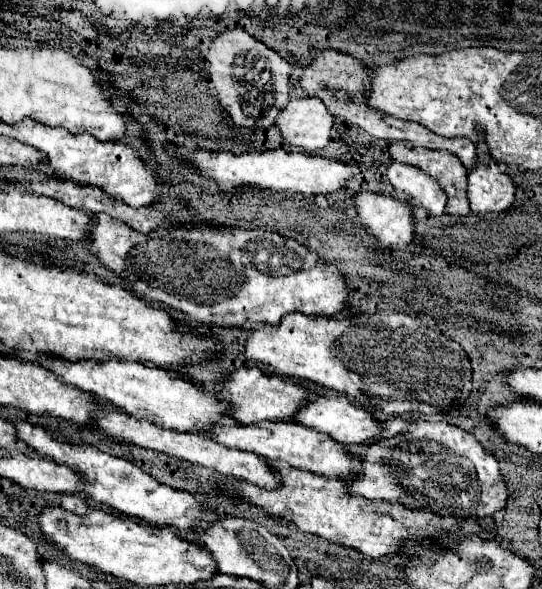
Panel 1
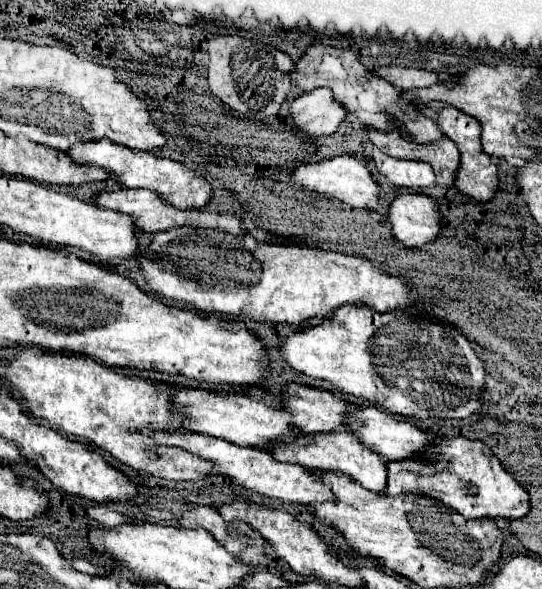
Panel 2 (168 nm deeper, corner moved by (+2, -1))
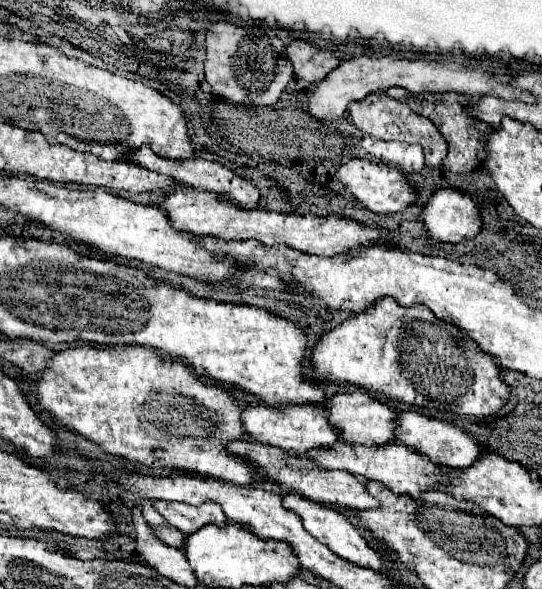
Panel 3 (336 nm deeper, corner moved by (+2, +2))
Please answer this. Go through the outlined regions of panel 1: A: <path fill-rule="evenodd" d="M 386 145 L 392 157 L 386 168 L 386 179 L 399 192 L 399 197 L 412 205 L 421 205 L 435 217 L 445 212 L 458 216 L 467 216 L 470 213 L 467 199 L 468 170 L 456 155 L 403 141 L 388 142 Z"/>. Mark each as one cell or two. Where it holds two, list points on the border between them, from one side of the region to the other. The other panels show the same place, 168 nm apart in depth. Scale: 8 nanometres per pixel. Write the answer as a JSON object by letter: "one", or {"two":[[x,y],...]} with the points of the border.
{"A":{"two":[[392,160],[418,166],[430,174],[438,182],[447,197],[445,211]]}}

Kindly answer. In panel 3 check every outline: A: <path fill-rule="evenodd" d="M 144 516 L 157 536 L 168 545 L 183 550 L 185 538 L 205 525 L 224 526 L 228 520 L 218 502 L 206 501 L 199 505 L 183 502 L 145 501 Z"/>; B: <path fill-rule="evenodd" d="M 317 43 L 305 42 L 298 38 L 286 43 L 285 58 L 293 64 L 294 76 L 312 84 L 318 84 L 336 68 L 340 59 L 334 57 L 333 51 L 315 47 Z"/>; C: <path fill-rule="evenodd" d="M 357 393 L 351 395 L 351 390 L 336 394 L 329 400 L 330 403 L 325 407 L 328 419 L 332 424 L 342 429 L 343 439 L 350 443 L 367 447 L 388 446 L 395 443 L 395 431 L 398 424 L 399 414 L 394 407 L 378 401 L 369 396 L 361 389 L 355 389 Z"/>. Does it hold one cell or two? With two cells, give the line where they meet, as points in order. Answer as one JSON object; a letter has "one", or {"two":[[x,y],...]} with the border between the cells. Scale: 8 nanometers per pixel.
{"A":{"two":[[152,502],[152,506],[168,522],[186,535]]},"B":"one","C":"one"}

